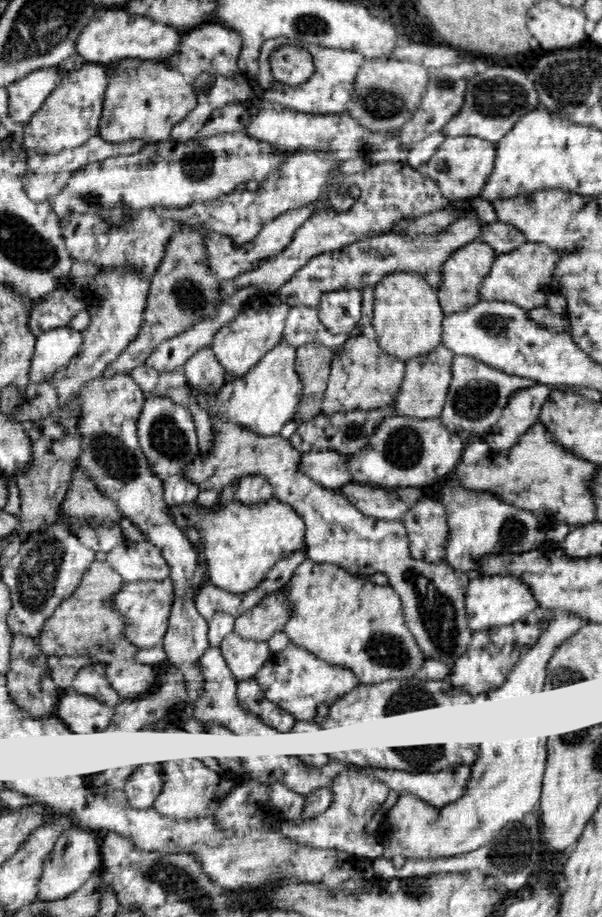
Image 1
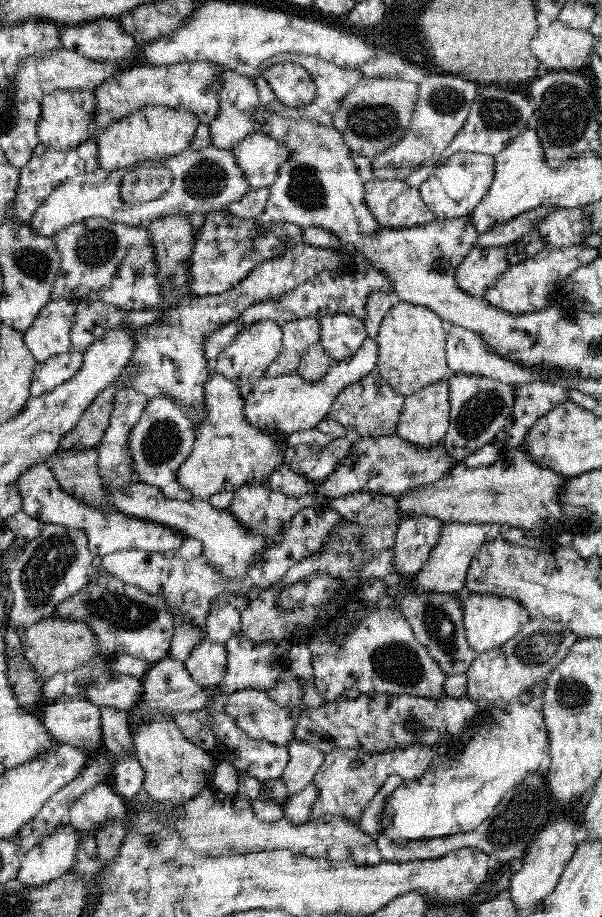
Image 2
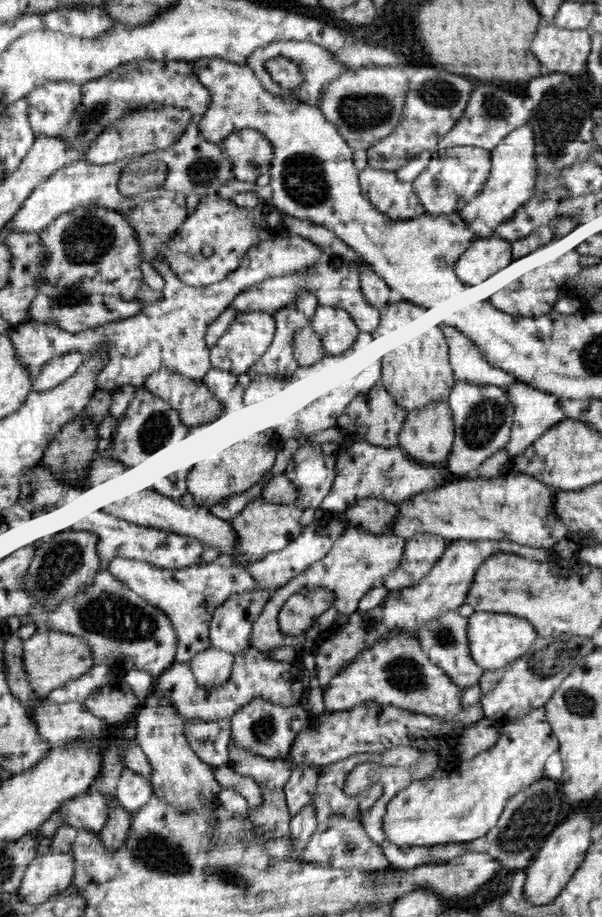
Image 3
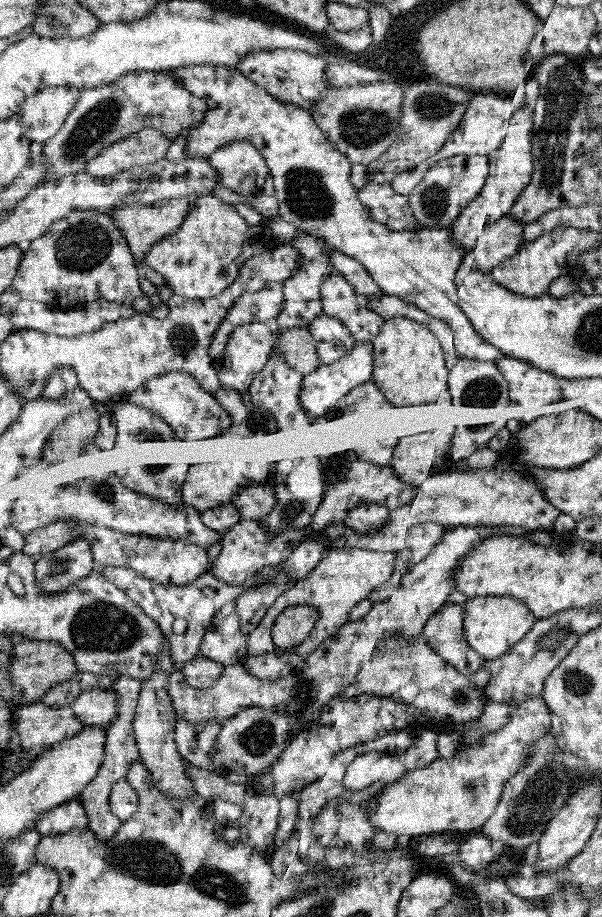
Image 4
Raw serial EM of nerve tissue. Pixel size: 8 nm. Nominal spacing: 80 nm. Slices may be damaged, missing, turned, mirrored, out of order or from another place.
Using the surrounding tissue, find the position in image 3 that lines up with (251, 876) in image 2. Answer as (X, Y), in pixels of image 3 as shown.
(259, 891)

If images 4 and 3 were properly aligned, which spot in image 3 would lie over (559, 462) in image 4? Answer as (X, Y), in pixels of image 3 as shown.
(562, 483)

